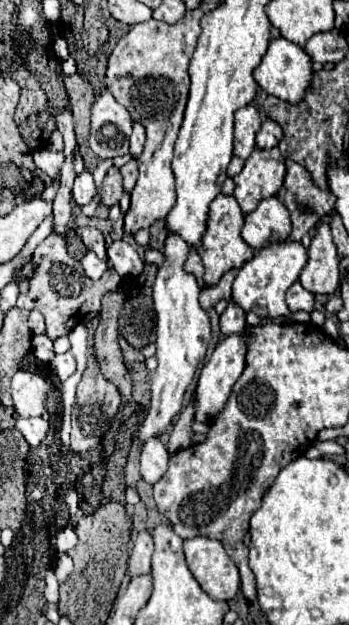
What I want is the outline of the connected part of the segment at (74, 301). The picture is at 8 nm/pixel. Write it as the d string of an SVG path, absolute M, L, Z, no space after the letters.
M55 232L51 236L47 236L35 248L33 264L35 264L35 270L29 278L29 290L25 294L19 294L17 308L39 310L45 316L47 336L51 340L57 340L59 336L67 336L69 330L73 330L77 324L81 324L89 312L101 308L101 298L107 292L115 292L121 284L121 278L117 276L117 272L113 268L109 268L103 274L103 278L91 280L85 274L81 262L69 256L69 252L65 248L65 240L59 238Z

